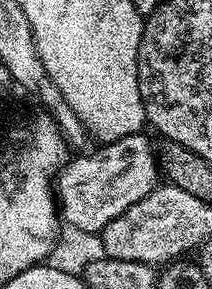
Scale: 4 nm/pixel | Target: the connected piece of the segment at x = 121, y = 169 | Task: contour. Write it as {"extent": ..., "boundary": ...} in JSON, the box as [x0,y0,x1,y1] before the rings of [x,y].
{"extent":[56,132,160,234],"boundary":[[[145,132],[133,133],[122,137],[119,141],[103,144],[101,146],[103,149],[98,149],[95,153],[88,154],[87,157],[75,156],[67,164],[56,181],[60,211],[67,226],[101,234],[106,225],[112,223],[120,215],[124,215],[128,207],[140,203],[140,199],[147,197],[156,188],[160,181],[158,178],[158,173],[160,177],[160,161],[159,158],[158,161],[154,158],[154,149],[150,146],[150,141],[146,136]]]}

